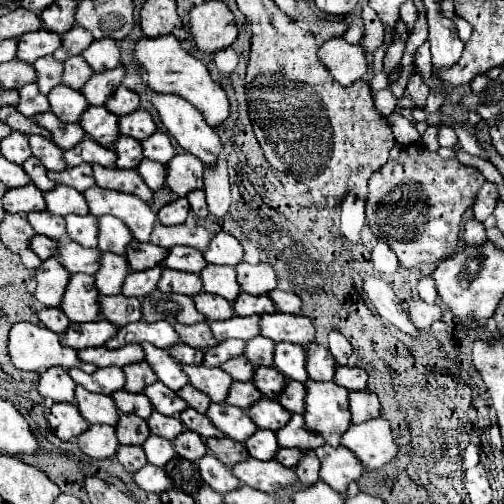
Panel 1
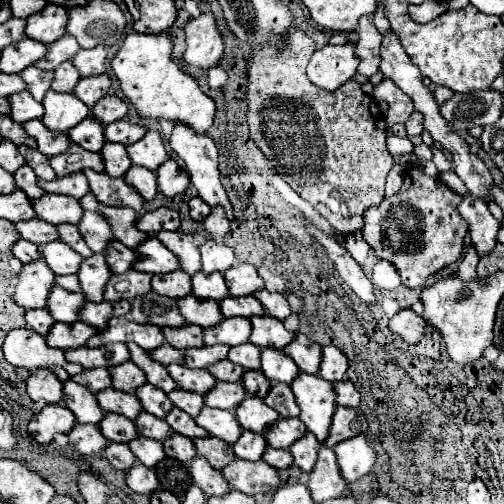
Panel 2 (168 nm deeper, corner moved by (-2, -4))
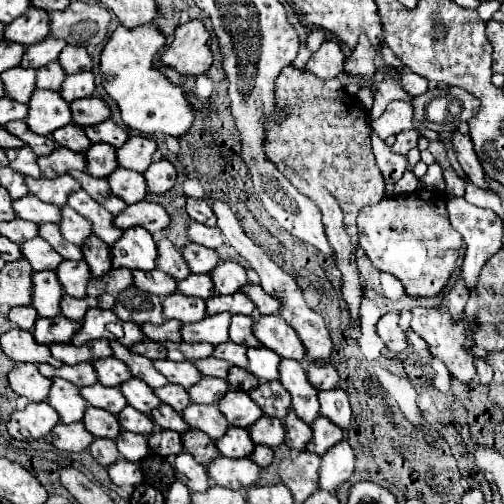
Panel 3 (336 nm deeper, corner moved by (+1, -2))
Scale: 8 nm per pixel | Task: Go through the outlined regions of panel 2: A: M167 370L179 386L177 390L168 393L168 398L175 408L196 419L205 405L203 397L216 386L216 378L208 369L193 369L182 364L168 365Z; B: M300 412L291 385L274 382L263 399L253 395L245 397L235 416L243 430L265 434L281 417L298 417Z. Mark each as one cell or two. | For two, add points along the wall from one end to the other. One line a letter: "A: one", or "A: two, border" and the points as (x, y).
A: two, border (179, 388), (182, 387), (194, 391), (202, 397)
B: two, border (263, 398), (271, 406), (281, 416)

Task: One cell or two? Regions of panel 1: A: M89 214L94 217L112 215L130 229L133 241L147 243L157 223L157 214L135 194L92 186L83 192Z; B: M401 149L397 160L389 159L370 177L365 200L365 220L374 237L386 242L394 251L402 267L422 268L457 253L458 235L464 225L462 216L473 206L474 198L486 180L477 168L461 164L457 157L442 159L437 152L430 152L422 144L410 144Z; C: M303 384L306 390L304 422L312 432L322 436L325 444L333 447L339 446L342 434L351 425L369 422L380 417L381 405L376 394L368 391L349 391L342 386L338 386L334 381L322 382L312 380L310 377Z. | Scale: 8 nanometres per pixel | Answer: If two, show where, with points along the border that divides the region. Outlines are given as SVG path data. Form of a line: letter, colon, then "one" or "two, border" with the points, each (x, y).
A: one
B: one
C: two, border (349, 391), (347, 399), (351, 424)

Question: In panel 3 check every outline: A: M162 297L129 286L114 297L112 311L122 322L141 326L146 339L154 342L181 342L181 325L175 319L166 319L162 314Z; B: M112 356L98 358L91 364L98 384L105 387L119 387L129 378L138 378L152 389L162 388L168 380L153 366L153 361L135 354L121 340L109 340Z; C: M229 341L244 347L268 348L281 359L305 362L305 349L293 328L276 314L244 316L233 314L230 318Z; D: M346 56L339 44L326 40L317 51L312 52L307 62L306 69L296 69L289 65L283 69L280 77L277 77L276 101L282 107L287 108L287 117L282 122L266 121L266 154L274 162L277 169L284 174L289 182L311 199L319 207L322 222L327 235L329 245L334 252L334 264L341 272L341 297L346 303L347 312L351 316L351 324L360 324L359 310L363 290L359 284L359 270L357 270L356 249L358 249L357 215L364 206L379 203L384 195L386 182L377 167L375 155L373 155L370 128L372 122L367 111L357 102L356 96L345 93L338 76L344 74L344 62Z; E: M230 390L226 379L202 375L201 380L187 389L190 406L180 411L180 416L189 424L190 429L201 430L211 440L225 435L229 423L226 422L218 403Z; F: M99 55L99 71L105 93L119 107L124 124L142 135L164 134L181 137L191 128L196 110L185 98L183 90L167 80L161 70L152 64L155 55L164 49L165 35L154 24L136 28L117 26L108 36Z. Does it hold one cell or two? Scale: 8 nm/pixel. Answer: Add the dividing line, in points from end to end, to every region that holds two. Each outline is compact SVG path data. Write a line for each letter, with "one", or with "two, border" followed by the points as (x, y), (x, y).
A: two, border (165, 318), (158, 324), (150, 322), (139, 324)
B: two, border (112, 355), (126, 366), (132, 376)
C: two, border (256, 318), (252, 323), (251, 330), (261, 344)
D: two, border (306, 68), (310, 73), (322, 79), (337, 78)
E: two, border (190, 403), (204, 404), (217, 405)
F: one

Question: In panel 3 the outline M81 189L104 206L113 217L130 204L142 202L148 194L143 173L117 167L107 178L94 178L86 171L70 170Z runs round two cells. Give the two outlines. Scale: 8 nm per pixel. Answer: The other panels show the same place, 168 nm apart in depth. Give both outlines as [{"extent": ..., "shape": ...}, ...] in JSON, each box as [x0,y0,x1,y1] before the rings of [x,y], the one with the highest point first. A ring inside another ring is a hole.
[{"extent":[107,167,148,205],"shape":[[[117,167],[107,176],[109,189],[127,205],[142,202],[148,194],[143,173]]]},{"extent":[68,170,128,217],"shape":[[[70,170],[68,174],[78,180],[78,185],[81,185],[81,189],[85,190],[86,194],[89,194],[94,202],[104,206],[113,217],[128,206],[126,202],[121,201],[121,198],[115,196],[112,190],[109,189],[109,183],[106,178],[94,178],[90,173],[78,170]]]}]

